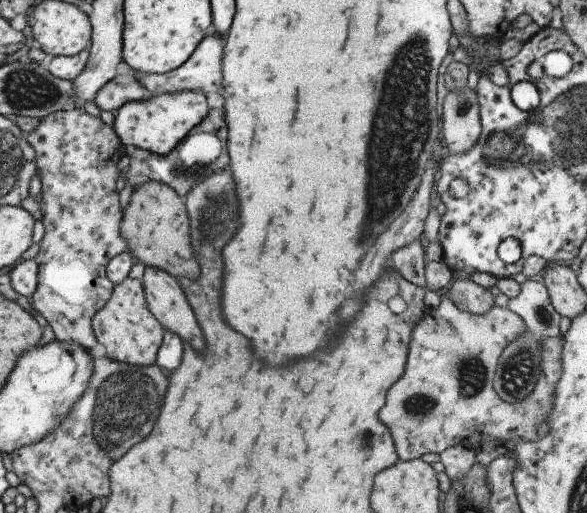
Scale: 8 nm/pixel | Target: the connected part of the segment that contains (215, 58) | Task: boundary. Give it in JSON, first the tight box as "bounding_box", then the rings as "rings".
{"bounding_box":[136,30,225,96],"rings":[[[212,30],[201,40],[201,43],[195,48],[192,56],[175,68],[173,71],[164,74],[141,74],[136,73],[140,82],[152,93],[153,96],[166,93],[179,93],[184,91],[194,91],[205,93],[219,93],[221,83],[223,83],[223,47],[225,39]]]}

